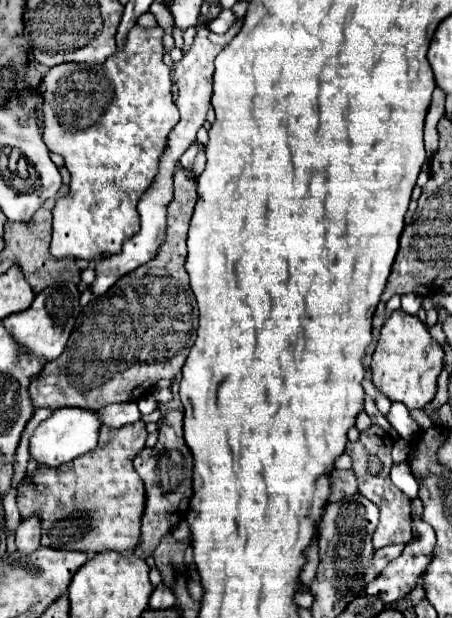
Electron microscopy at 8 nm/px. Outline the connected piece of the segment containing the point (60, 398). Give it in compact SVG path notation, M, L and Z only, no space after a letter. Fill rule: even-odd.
M177 164L175 198L167 210L167 236L157 256L151 262L143 264L141 268L129 272L105 296L91 300L81 310L83 316L81 314L77 316L77 322L65 352L57 360L47 364L51 366L51 370L53 366L57 366L57 384L51 386L49 392L43 392L47 388L45 380L37 380L31 384L31 400L35 408L99 410L113 402L137 402L139 398L143 398L155 388L157 380L161 378L175 380L175 376L181 372L187 360L187 354L197 338L197 318L199 318L195 296L189 288L189 276L185 270L185 256L187 256L185 238L187 238L189 220L193 216L193 208L197 202L197 192L195 192L195 180L189 180L185 172L187 170L181 164Z

